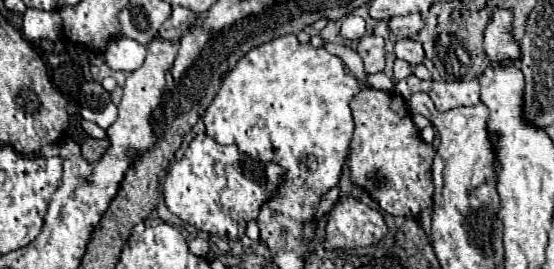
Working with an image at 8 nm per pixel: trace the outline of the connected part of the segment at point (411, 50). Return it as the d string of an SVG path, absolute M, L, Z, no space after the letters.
M399 40L395 44L395 54L397 54L397 58L401 58L409 64L423 64L423 60L425 60L423 46L417 40Z

